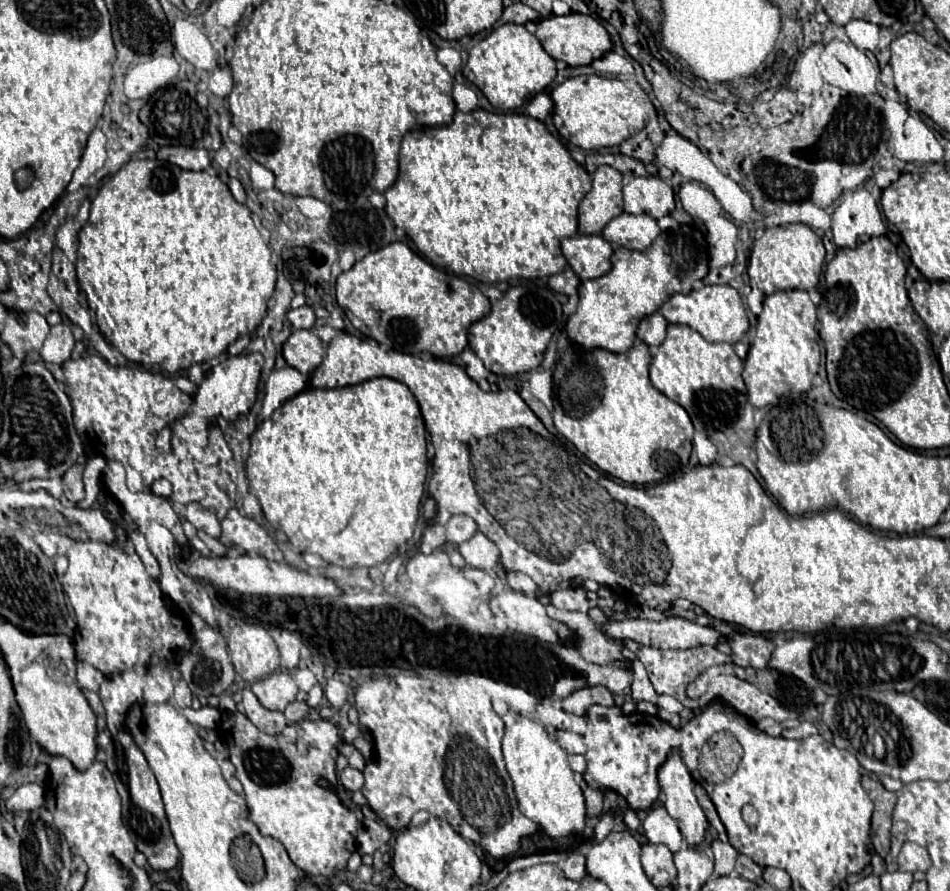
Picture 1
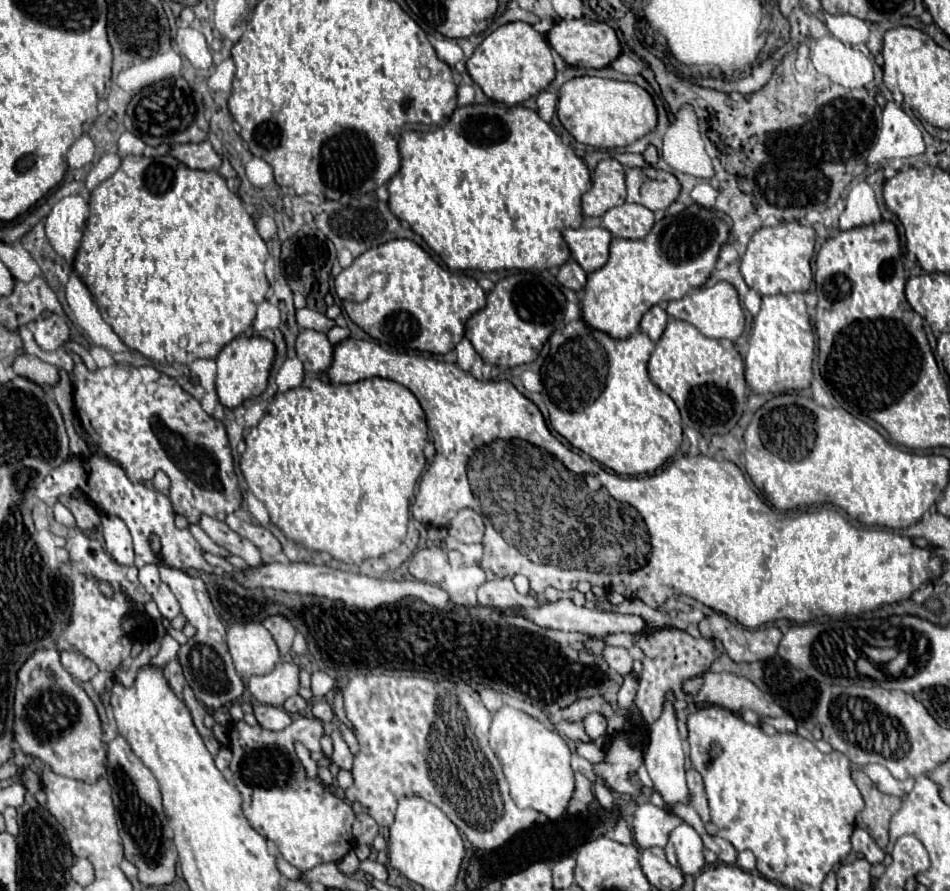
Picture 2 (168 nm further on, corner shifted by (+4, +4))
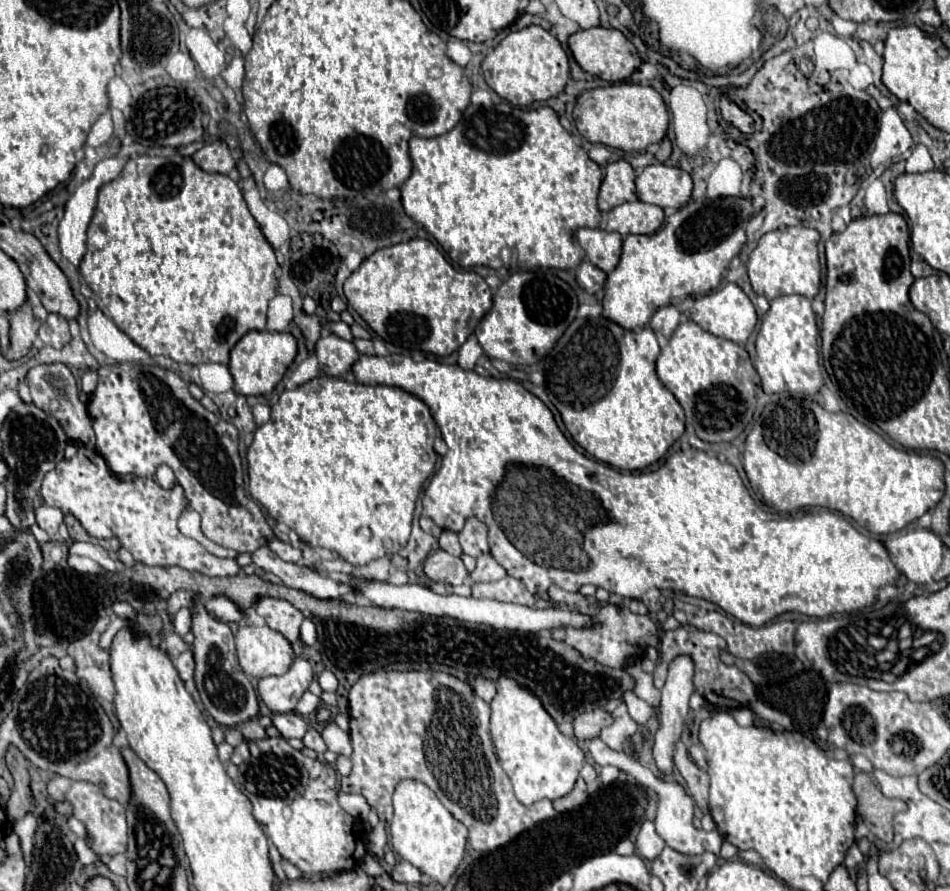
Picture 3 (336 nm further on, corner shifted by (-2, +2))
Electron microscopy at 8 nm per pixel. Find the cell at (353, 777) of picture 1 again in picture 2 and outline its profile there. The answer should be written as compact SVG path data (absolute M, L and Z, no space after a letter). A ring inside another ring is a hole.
M335 730L335 732L331 734L331 740L333 740L333 754L331 754L331 760L333 760L339 768L349 770L351 764L353 764L353 754L349 752L349 748L347 748L343 736L339 734L339 730Z

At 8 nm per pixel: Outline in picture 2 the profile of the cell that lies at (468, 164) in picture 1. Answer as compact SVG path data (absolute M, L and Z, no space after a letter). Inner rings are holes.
M469 104L463 108L457 108L453 116L449 118L443 128L431 130L431 132L415 132L405 130L399 138L399 152L401 152L401 170L389 180L389 208L399 218L409 222L409 226L429 244L429 248L449 266L449 270L549 270L559 268L565 264L571 254L569 248L561 236L563 228L579 228L583 224L583 210L581 210L581 196L591 188L591 172L587 164L561 142L561 138L551 130L547 122L539 118L539 114L525 106L505 106L505 104Z

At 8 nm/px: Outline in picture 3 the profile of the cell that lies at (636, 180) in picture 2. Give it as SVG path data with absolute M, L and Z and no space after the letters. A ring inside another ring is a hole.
M653 164L645 166L643 172L635 178L637 198L647 204L655 204L659 208L681 208L693 190L691 176L673 166Z

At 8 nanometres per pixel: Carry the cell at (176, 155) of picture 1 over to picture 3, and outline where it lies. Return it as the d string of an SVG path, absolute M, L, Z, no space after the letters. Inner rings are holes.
M211 142L205 144L201 150L197 150L193 156L193 162L201 166L205 172L219 172L229 174L235 168L235 160L229 154L229 148L225 142Z

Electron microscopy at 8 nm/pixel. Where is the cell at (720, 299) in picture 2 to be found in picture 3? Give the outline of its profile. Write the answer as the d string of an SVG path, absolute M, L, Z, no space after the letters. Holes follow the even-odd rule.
M725 284L725 288L721 288L717 292L695 298L693 308L695 308L695 312L685 312L685 316L689 320L697 322L709 334L719 336L719 338L727 338L727 340L737 342L737 344L747 342L747 338L751 336L753 326L757 322L757 314L755 314L755 308L753 308L751 300L747 298L747 294L737 284Z

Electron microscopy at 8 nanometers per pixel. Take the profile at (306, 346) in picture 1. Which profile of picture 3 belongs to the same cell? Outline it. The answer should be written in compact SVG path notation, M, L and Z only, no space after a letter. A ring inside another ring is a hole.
M335 334L319 338L315 344L315 356L319 360L319 368L327 376L343 376L351 364L359 358L353 342L347 342Z

